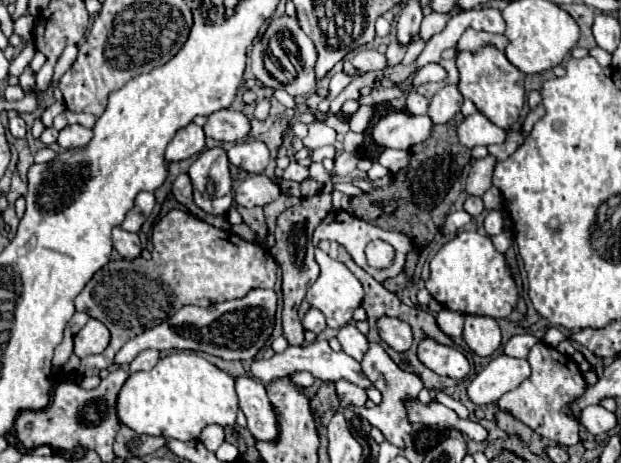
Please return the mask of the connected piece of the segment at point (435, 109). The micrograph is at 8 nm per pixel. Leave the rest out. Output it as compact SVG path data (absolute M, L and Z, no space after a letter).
M444 86L432 100L428 108L428 116L434 124L446 124L454 118L454 114L460 112L462 106L462 94L456 86Z

